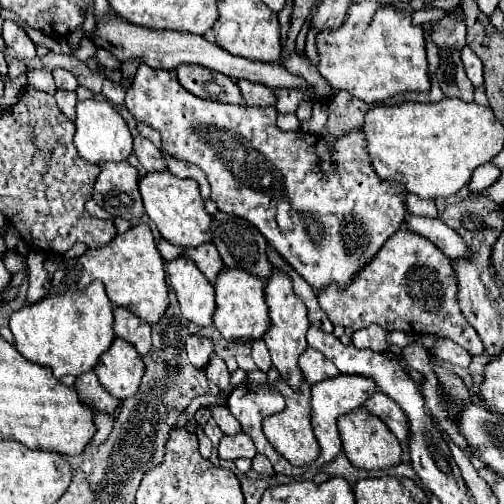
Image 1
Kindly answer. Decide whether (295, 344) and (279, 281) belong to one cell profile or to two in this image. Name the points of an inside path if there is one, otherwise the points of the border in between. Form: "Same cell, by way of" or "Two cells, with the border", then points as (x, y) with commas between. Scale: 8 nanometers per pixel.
Same cell, by way of (292, 344), (277, 320)

